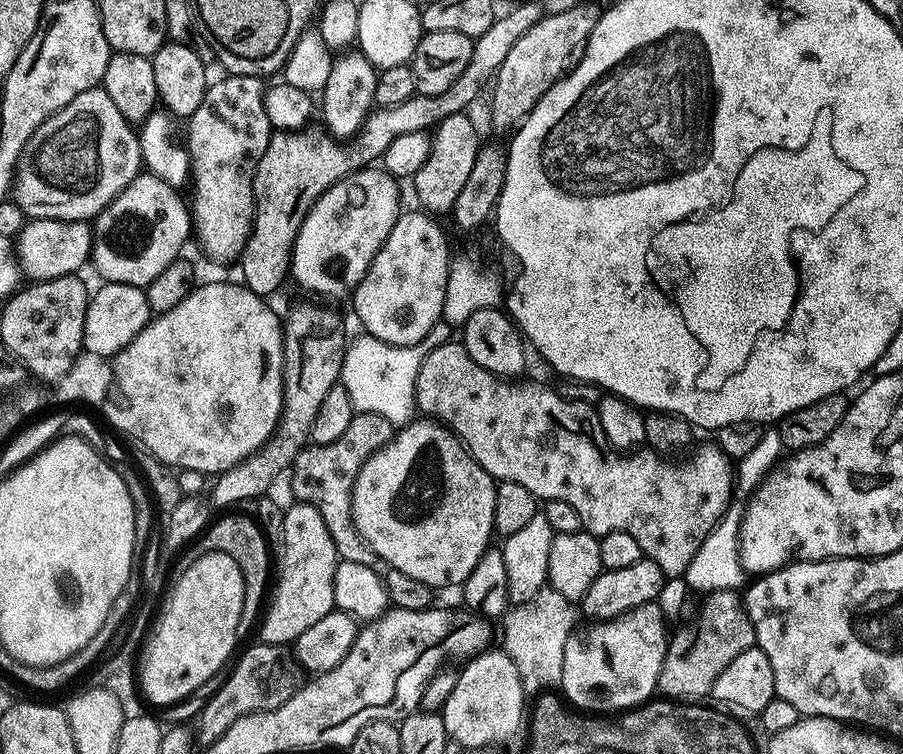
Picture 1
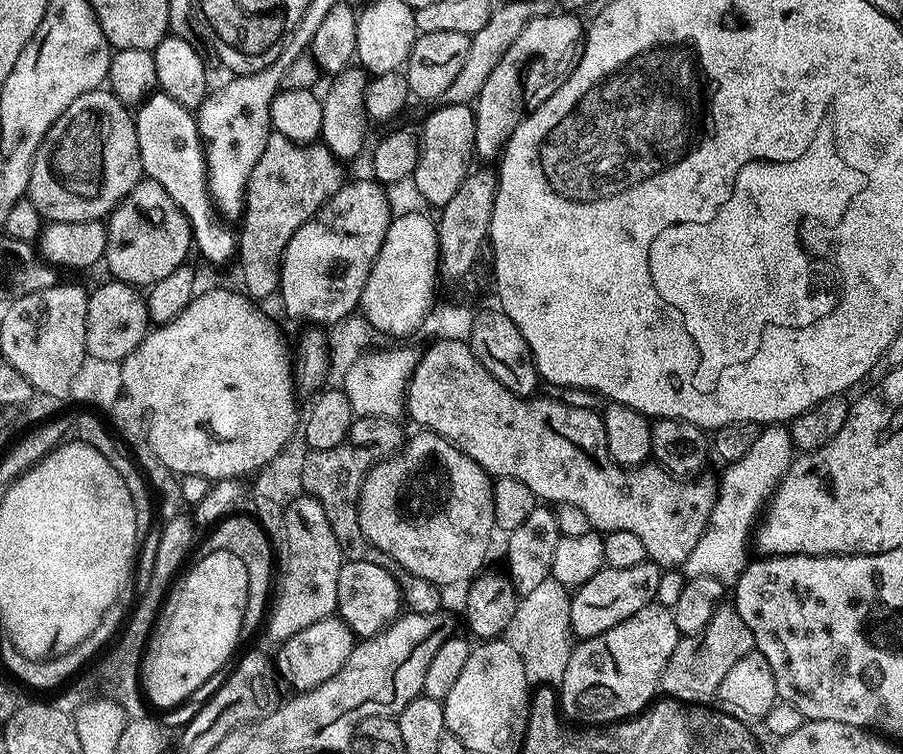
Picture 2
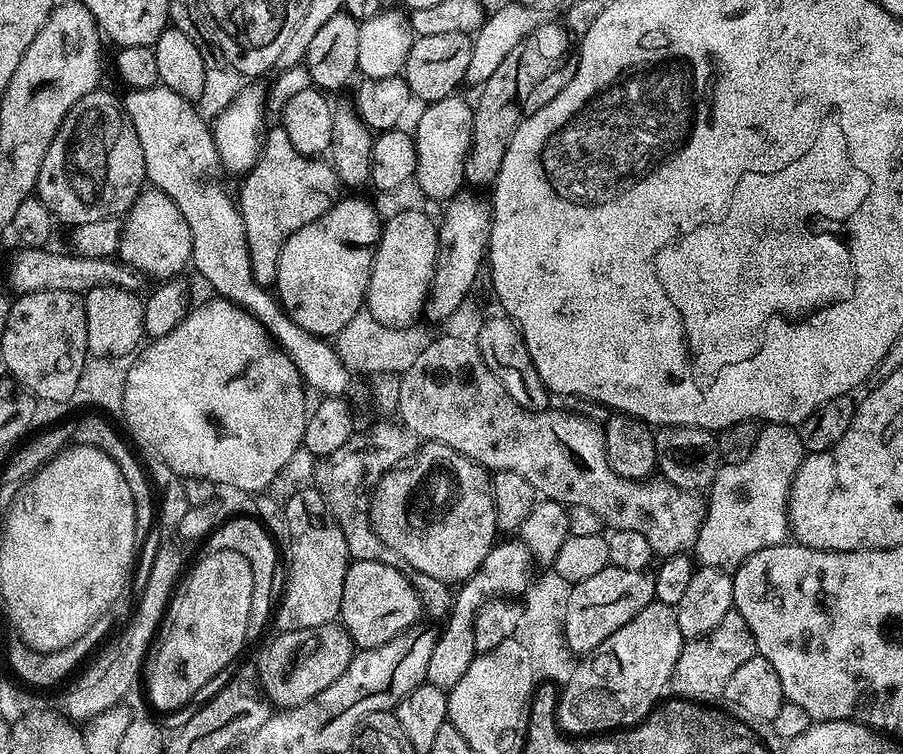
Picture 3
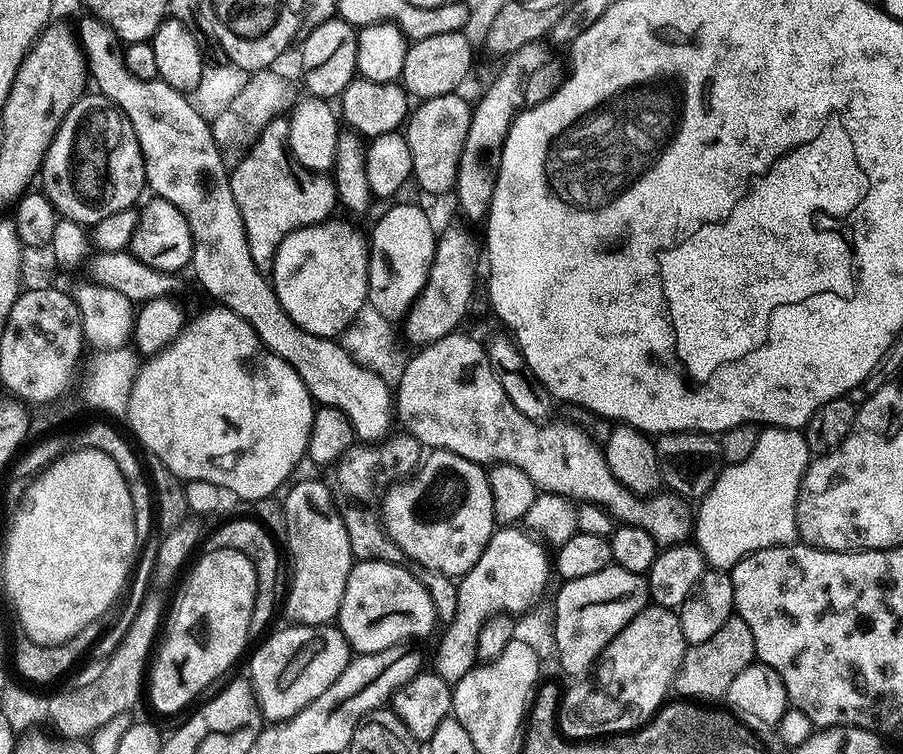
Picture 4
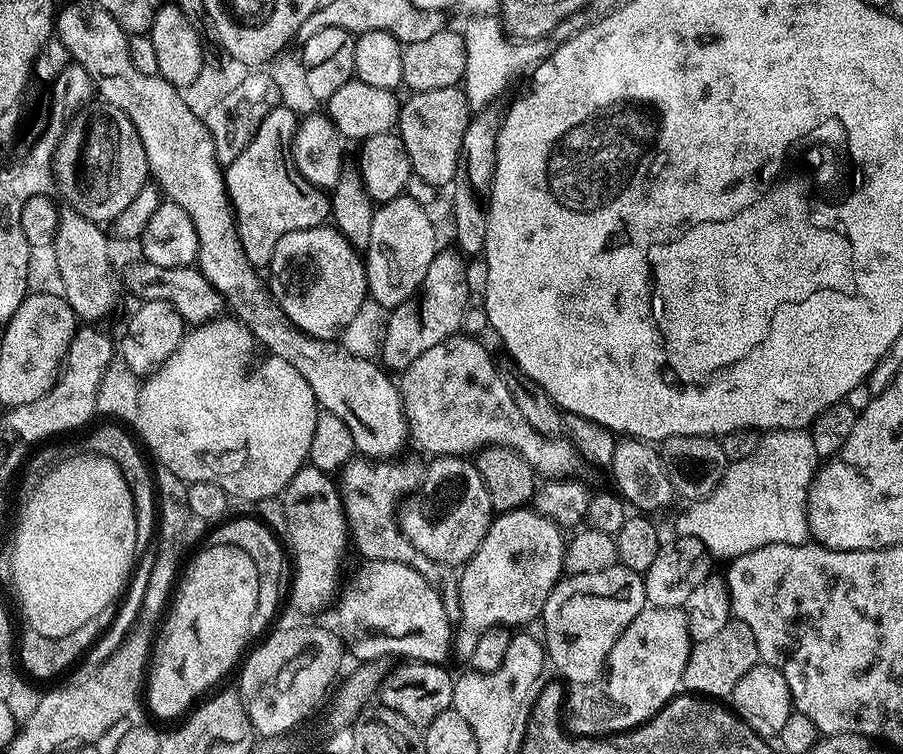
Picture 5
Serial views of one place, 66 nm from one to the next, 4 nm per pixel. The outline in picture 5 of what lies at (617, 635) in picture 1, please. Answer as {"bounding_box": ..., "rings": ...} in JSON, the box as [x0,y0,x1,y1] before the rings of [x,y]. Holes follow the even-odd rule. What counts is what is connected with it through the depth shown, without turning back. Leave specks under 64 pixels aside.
{"bounding_box":[566,606,693,736],"rings":[[[645,606],[622,630],[618,642],[608,655],[606,680],[608,685],[604,692],[595,692],[592,686],[576,686],[566,696],[566,728],[571,735],[577,736],[611,736],[617,732],[626,732],[630,728],[639,728],[655,713],[659,712],[682,688],[682,674],[686,670],[688,655],[693,641],[688,629],[688,613],[684,608],[654,608]]]}

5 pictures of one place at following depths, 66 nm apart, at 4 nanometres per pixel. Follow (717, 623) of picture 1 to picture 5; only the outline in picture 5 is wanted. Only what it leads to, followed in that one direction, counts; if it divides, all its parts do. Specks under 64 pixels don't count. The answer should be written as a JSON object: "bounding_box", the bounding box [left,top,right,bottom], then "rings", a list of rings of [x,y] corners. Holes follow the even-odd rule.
{"bounding_box":[682,618,761,698],"rings":[[[732,618],[718,634],[705,641],[693,643],[686,670],[682,674],[682,688],[685,693],[699,694],[709,698],[731,697],[734,686],[745,677],[754,666],[761,663],[758,642],[746,622]]]}

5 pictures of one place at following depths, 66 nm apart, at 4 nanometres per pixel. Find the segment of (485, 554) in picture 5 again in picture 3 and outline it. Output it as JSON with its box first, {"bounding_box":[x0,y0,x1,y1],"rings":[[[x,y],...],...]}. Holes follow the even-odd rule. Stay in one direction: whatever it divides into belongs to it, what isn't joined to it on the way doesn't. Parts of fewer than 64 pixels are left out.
{"bounding_box":[426,542,534,690],"rings":[[[523,542],[515,543],[497,543],[490,550],[490,554],[486,554],[482,566],[478,566],[476,573],[459,585],[452,602],[452,612],[448,615],[448,619],[443,621],[441,628],[444,629],[439,629],[434,654],[430,654],[430,666],[426,677],[429,683],[451,690],[458,682],[458,678],[462,678],[462,674],[470,670],[470,662],[478,655],[474,646],[476,615],[489,598],[495,596],[512,598],[510,596],[516,595],[519,597],[529,588],[534,576],[534,573],[532,574],[534,560]]]}

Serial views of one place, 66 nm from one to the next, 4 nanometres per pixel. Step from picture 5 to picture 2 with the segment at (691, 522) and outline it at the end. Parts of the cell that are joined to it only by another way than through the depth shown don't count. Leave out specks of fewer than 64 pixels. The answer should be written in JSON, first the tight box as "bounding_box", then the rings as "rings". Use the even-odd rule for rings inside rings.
{"bounding_box":[682,424,794,586],"rings":[[[770,424],[761,427],[758,438],[754,441],[754,446],[743,458],[738,458],[738,462],[727,465],[723,469],[724,477],[720,480],[720,489],[717,487],[712,501],[712,513],[708,519],[706,530],[694,546],[690,558],[682,565],[683,573],[687,579],[694,577],[714,577],[725,586],[735,585],[749,563],[748,556],[748,535],[757,527],[756,519],[761,519],[766,505],[776,495],[776,488],[782,482],[782,478],[790,470],[794,459],[794,445],[792,442],[791,431],[784,424]]]}

